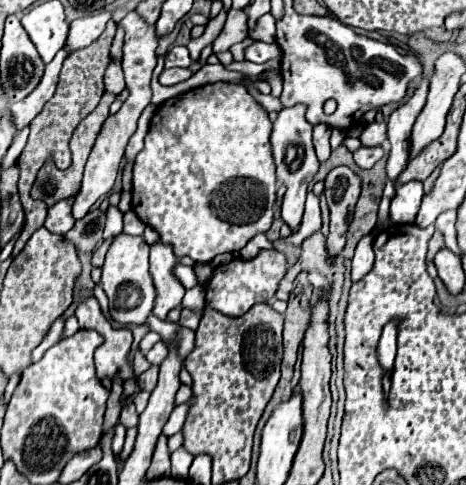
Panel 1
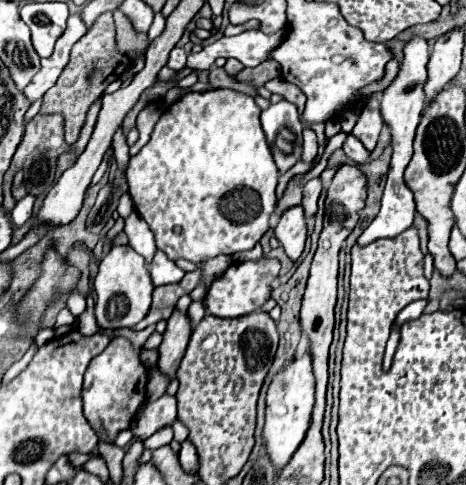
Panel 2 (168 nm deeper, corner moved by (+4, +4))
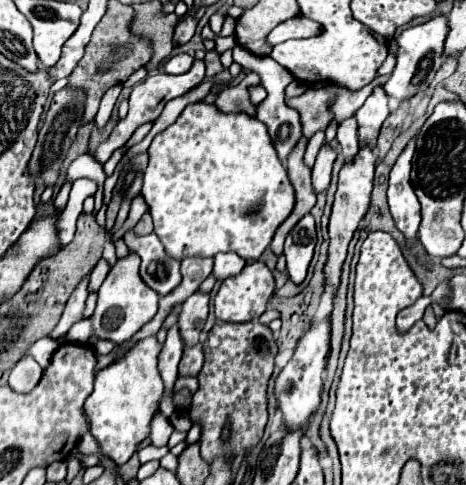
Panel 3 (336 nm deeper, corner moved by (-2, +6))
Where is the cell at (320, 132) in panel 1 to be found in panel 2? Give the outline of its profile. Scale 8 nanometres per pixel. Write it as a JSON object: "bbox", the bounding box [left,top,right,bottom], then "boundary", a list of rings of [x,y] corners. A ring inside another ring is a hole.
{"bbox":[302,130,318,162],"boundary":[[[304,130],[302,132],[304,136],[304,146],[302,146],[302,162],[312,162],[318,154],[318,140],[316,140],[316,134],[312,130]]]}

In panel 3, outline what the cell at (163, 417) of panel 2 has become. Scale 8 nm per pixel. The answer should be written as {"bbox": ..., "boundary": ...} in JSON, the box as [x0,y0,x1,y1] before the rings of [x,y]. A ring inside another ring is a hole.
{"bbox":[148,412,174,446],"boundary":[[[156,412],[156,416],[152,418],[152,424],[150,424],[150,436],[148,436],[150,442],[154,446],[164,446],[164,444],[168,444],[168,438],[172,432],[174,432],[172,422],[162,412]]]}

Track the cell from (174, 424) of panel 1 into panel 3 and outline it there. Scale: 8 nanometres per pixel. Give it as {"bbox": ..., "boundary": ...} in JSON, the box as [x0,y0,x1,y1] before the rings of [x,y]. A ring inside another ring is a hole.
{"bbox":[138,444,170,464],"boundary":[[[148,444],[146,448],[142,448],[140,452],[138,452],[138,456],[140,456],[140,464],[144,464],[144,462],[148,462],[148,460],[160,460],[164,454],[168,454],[170,452],[170,448],[168,446],[152,446],[152,444]]]}

